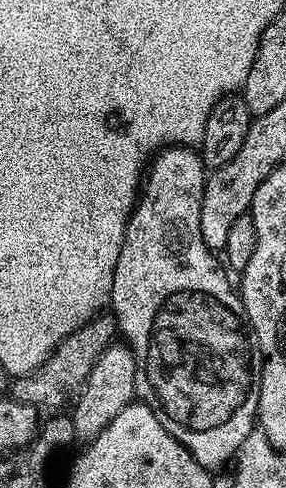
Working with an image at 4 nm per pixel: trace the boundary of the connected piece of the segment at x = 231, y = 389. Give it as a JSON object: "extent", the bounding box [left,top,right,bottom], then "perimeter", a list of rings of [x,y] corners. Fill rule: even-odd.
{"extent":[109,146,261,471],"perimeter":[[[170,146],[160,150],[152,158],[139,189],[139,200],[134,205],[133,212],[129,215],[129,221],[125,225],[125,238],[121,244],[119,259],[115,263],[115,275],[109,292],[109,305],[111,306],[111,316],[117,323],[117,333],[125,336],[122,337],[124,344],[133,350],[137,360],[136,396],[139,398],[140,404],[151,407],[151,411],[159,419],[159,423],[163,423],[166,431],[180,445],[187,447],[187,451],[191,451],[191,455],[204,469],[216,471],[216,469],[223,468],[228,461],[230,464],[236,458],[237,450],[247,439],[247,435],[254,432],[259,387],[261,386],[261,354],[251,323],[247,319],[247,311],[241,302],[240,292],[235,288],[234,282],[233,285],[229,282],[230,274],[227,272],[226,266],[219,260],[218,254],[209,249],[203,239],[199,215],[203,203],[206,176],[207,166],[201,160],[200,152],[196,148]]]}

